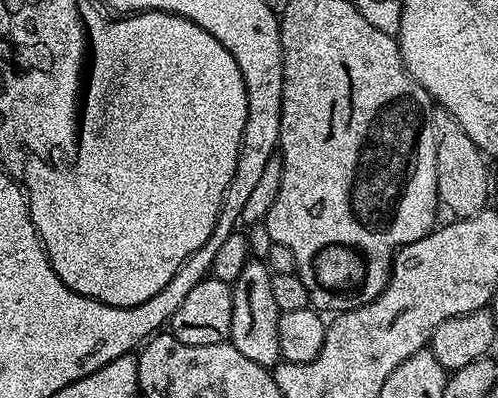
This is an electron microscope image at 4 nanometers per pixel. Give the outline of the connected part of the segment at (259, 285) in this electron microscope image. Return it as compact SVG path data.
M250 260L239 272L239 280L231 283L233 287L233 307L231 308L231 332L229 341L247 360L255 360L255 364L272 368L282 361L279 348L279 313L275 299L271 293L273 274L264 261Z

